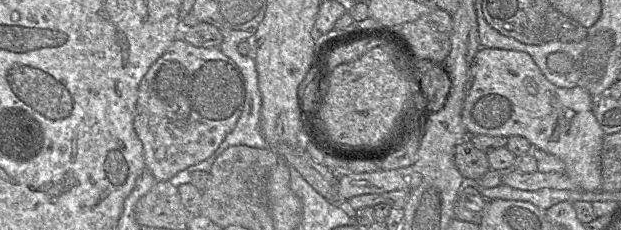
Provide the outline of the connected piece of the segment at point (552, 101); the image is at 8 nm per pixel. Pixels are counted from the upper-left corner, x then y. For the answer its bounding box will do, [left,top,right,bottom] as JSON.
[462,47,605,191]

